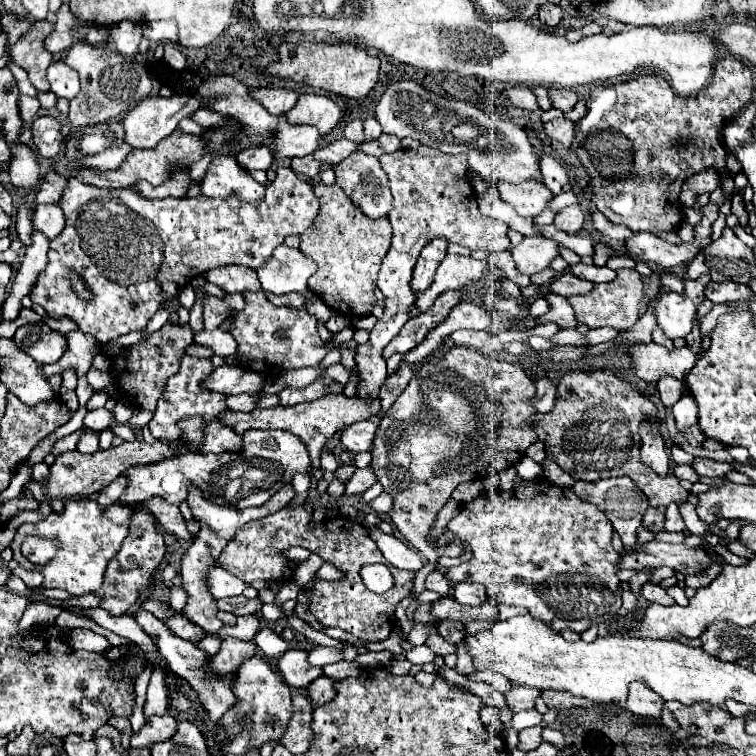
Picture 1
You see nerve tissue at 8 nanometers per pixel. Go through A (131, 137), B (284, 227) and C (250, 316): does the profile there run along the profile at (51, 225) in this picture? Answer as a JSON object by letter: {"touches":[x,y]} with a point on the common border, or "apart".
{"A":"apart","B":{"touches":[65,221]},"C":"apart"}

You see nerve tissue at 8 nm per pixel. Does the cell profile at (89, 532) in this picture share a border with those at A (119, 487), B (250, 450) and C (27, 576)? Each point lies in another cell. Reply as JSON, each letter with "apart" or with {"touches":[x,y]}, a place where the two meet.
{"A":{"touches":[107,505]},"B":{"touches":[126,503]},"C":{"touches":[35,570]}}

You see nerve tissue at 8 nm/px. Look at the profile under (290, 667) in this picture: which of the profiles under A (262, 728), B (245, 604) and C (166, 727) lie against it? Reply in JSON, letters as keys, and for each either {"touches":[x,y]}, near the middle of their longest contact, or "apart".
{"A":{"touches":[282,679]},"B":"apart","C":"apart"}

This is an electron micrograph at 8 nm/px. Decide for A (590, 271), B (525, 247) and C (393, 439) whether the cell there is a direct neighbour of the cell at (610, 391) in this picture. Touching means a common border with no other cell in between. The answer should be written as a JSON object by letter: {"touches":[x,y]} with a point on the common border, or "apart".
{"A":"apart","B":"apart","C":{"touches":[531,427]}}

